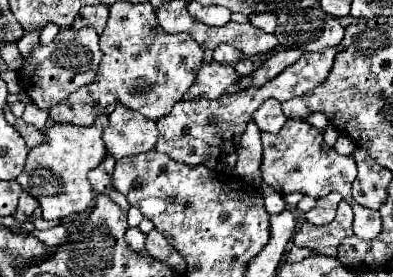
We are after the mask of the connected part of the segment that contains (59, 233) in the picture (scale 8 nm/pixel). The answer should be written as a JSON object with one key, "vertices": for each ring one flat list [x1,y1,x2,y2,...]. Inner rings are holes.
{"vertices":[[55,226,55,228,51,228,51,230,43,230,43,232,41,232,41,230,35,230,33,236,39,238,43,244,47,244,51,250,55,250,59,244,65,242,65,238,67,238,67,230,65,230,63,226]]}

